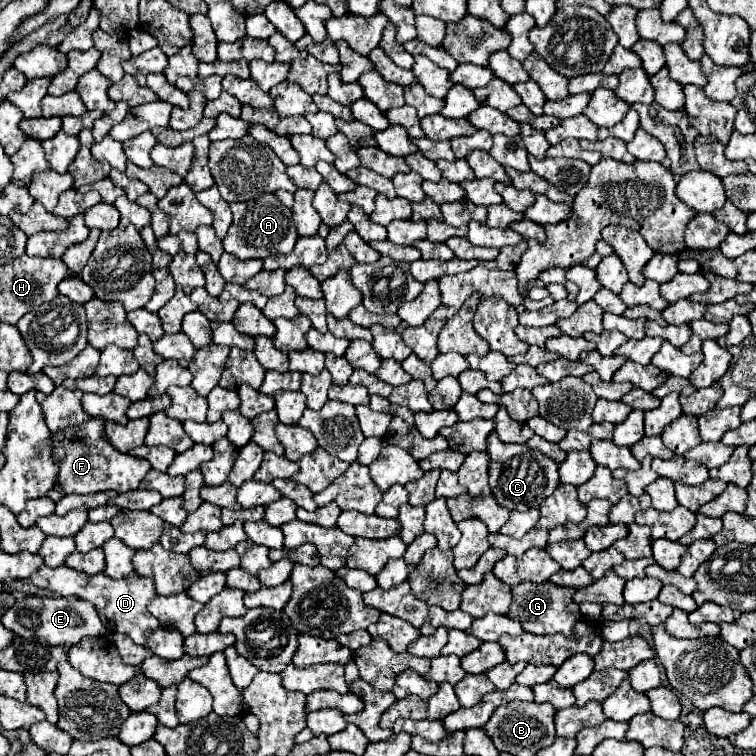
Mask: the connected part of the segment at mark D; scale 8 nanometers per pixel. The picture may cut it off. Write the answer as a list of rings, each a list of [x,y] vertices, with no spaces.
[[[65,565],[49,569],[49,567],[39,567],[39,571],[35,571],[35,575],[31,575],[31,581],[35,587],[51,591],[55,595],[61,597],[77,597],[77,599],[87,599],[95,605],[103,625],[111,631],[119,631],[129,635],[137,645],[145,645],[147,637],[159,629],[159,621],[147,611],[149,601],[157,595],[155,591],[155,583],[149,577],[141,577],[137,573],[131,573],[127,579],[115,581],[111,577],[107,577],[105,573],[97,573],[97,575],[87,575],[75,569],[69,569]]]

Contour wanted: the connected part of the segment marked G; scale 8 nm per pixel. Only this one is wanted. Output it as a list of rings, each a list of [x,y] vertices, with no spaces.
[[[551,581],[543,583],[519,583],[511,589],[513,593],[513,603],[509,607],[509,613],[513,619],[519,619],[523,623],[527,633],[535,635],[553,635],[553,633],[563,633],[571,637],[571,629],[577,621],[581,621],[579,605],[573,601],[575,589],[571,587],[559,587]]]

